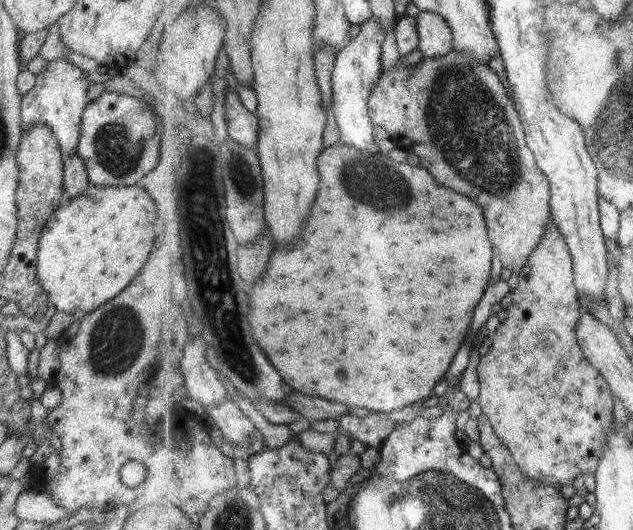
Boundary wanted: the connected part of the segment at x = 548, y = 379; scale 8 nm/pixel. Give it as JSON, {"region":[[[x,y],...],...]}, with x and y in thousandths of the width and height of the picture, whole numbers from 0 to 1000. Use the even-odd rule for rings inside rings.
{"region":[[[874,423],[866,432],[866,443],[861,445],[853,466],[842,479],[842,491],[826,506],[821,517],[821,534],[817,545],[810,549],[810,575],[803,583],[804,594],[796,604],[787,625],[782,628],[780,647],[774,662],[761,672],[757,691],[758,721],[761,743],[757,751],[761,775],[776,792],[776,800],[785,819],[798,834],[798,840],[807,849],[820,883],[842,906],[852,906],[858,913],[874,917],[893,917],[907,913],[915,898],[927,894],[943,894],[956,858],[961,857],[962,830],[967,828],[968,815],[975,815],[975,743],[968,742],[962,721],[953,711],[953,706],[934,681],[923,670],[923,657],[918,651],[915,625],[918,604],[923,600],[924,583],[919,575],[919,564],[910,540],[910,513],[907,508],[907,487],[904,472],[899,468],[897,455],[886,442],[886,434]]]}

